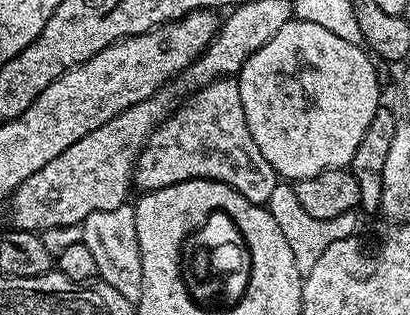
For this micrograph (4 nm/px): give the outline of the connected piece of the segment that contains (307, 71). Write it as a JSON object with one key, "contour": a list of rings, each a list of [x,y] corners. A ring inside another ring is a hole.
{"contour":[[[299,20],[282,24],[266,44],[248,55],[238,75],[246,124],[254,144],[258,144],[262,156],[270,160],[281,179],[318,176],[318,172],[338,170],[351,163],[362,136],[366,136],[366,128],[370,128],[370,120],[374,120],[374,112],[382,106],[375,64],[367,49],[342,40],[330,28],[322,28],[322,24]]]}

